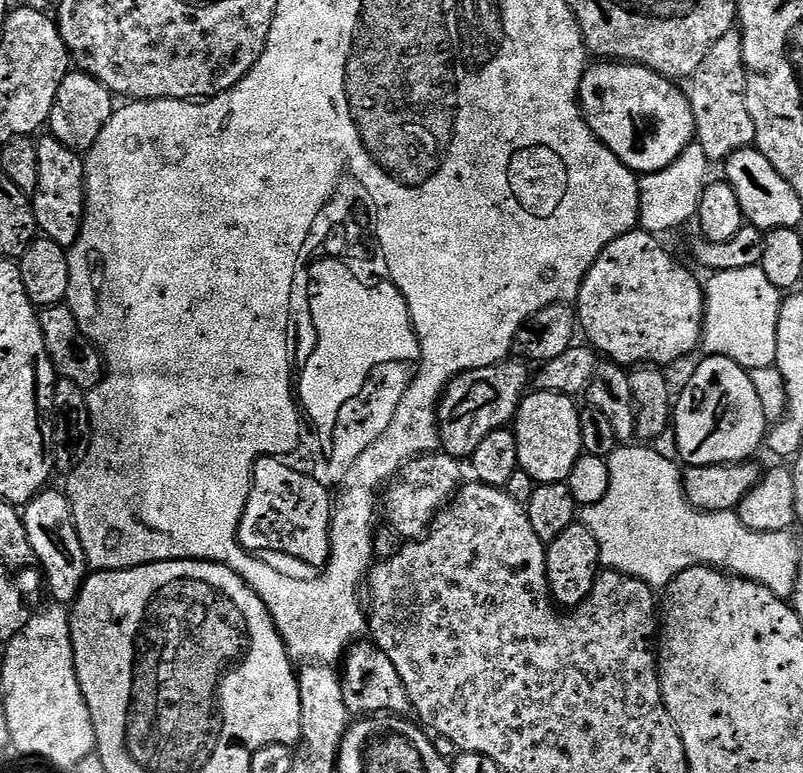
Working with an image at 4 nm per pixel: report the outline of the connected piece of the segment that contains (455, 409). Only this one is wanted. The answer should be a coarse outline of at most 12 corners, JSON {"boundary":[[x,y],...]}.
{"boundary":[[508,358],[457,374],[436,405],[439,447],[470,458],[511,425],[530,384]]}

